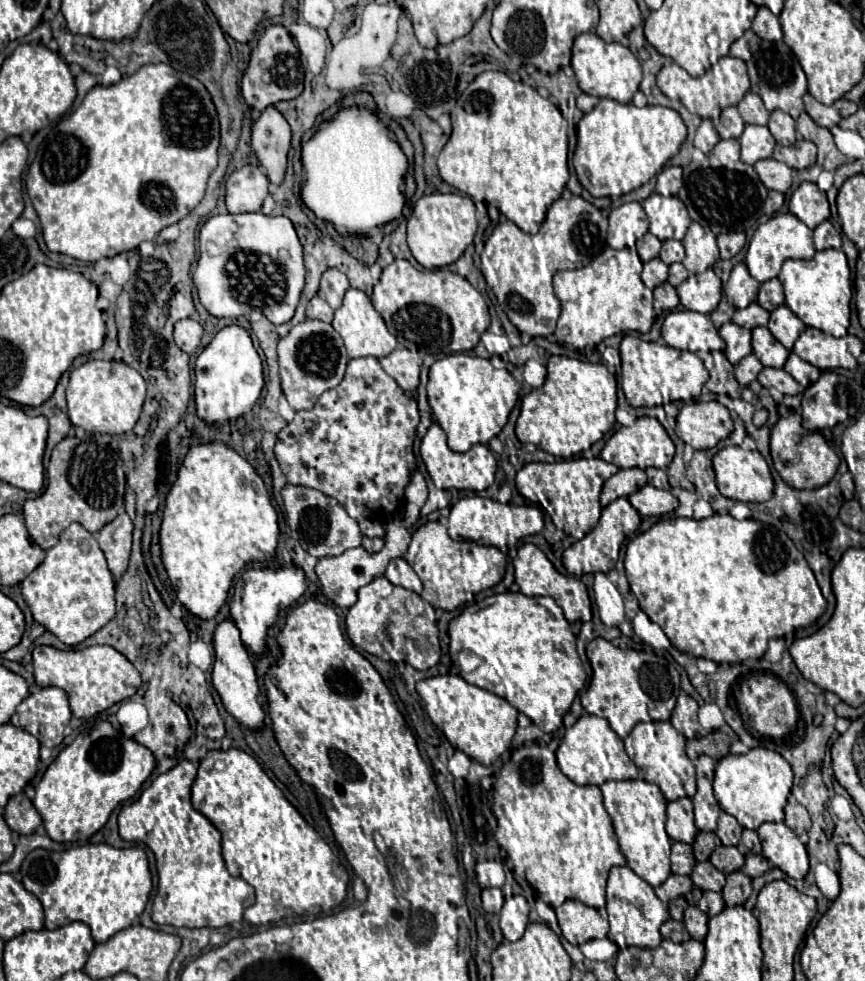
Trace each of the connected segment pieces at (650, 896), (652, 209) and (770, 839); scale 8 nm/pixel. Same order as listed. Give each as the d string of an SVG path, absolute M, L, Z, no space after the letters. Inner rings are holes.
M612 867L608 875L608 889L606 889L606 909L608 909L608 921L610 931L608 939L614 941L620 949L626 949L630 945L636 947L656 947L662 941L660 927L666 919L670 919L668 905L662 903L652 885L640 879L630 867Z
M652 193L642 205L650 221L650 233L656 235L660 241L680 241L686 235L692 219L688 217L688 211L678 197L664 197L660 193Z
M762 823L758 827L764 857L792 879L804 879L808 873L808 853L796 833L784 823Z

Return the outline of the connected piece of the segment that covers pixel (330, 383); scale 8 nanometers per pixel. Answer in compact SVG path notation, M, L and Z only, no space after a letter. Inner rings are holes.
M306 319L304 323L294 325L290 333L278 341L278 363L280 363L282 391L290 407L294 411L300 411L300 409L312 409L324 391L334 389L342 381L348 355L342 337L334 331L330 323Z

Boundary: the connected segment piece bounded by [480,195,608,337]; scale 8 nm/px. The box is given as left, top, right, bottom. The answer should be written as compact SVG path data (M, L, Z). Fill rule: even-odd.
M576 195L560 197L552 203L534 239L508 219L502 219L494 227L480 255L482 275L496 295L498 305L518 331L530 337L554 333L560 301L552 289L552 275L562 269L578 269L598 257L606 249L606 229L608 219L602 211Z

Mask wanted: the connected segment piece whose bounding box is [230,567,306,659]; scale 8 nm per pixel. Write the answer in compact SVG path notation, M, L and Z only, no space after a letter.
M282 567L282 569L250 569L246 571L234 587L234 601L230 605L230 615L234 625L240 631L242 645L254 659L262 659L268 653L266 635L268 629L278 623L280 611L296 603L306 591L304 571L298 567Z

